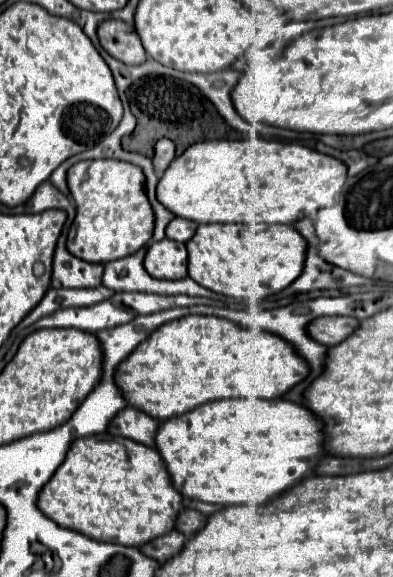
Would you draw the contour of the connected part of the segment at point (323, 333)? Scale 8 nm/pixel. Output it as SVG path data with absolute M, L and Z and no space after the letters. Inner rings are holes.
M321 316L315 318L309 324L309 336L319 342L329 346L335 346L343 342L353 330L357 328L357 320L349 316Z

